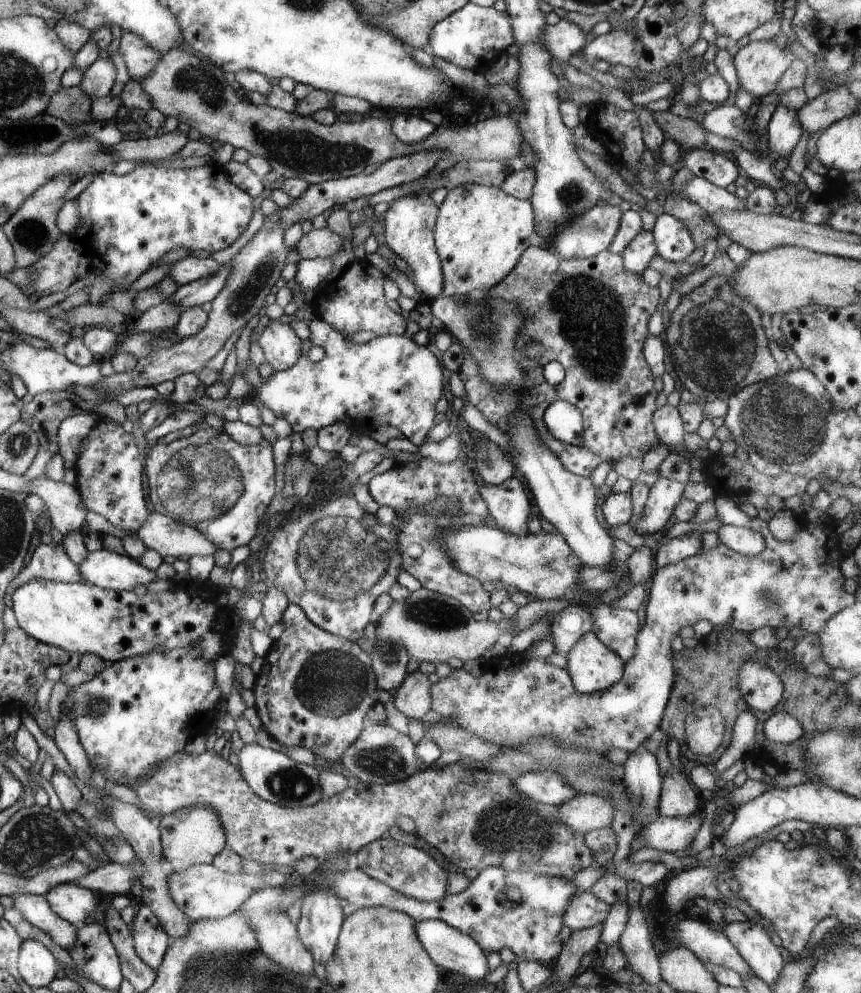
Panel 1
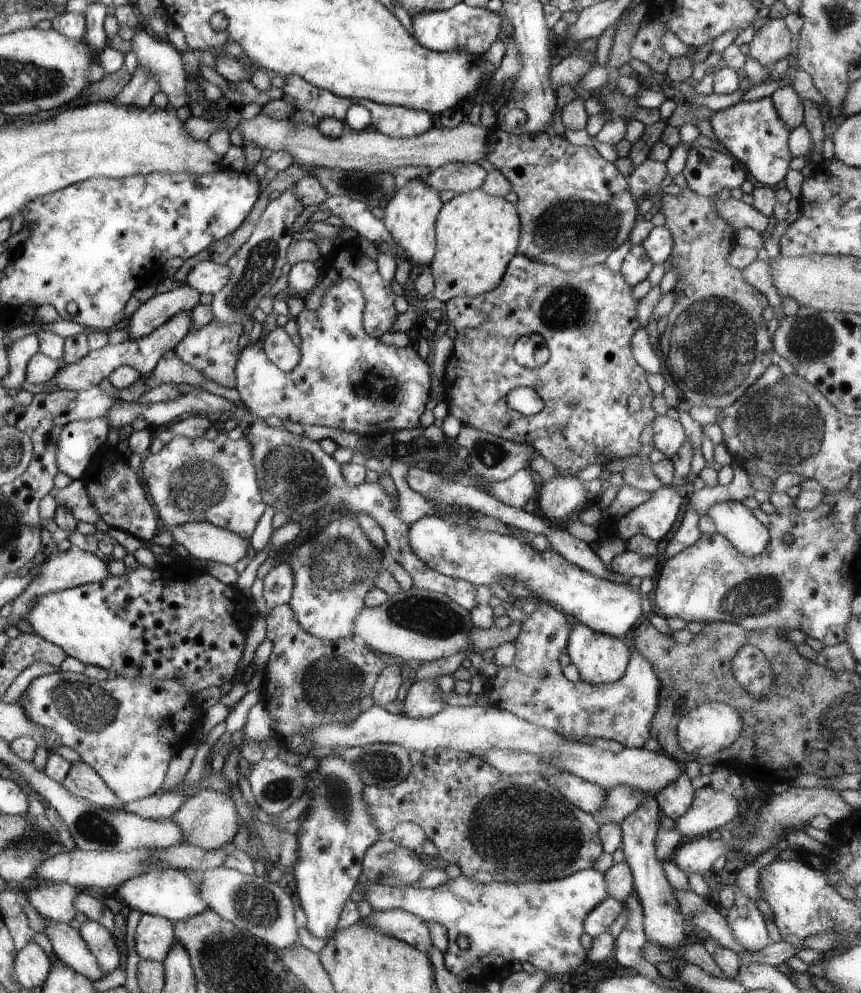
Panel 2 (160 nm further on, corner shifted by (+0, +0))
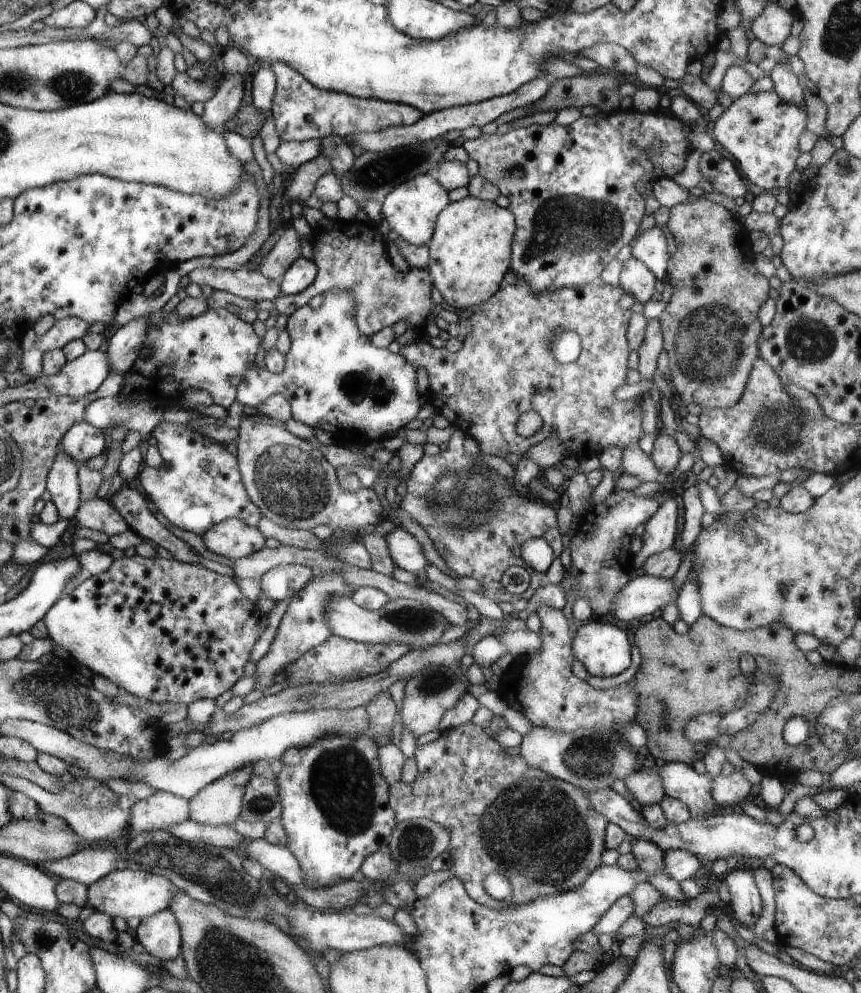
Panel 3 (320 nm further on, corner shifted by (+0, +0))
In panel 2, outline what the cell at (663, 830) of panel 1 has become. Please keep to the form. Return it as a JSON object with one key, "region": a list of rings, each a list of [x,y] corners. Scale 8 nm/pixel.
{"region":[[[708,784],[696,790],[692,807],[687,814],[676,820],[676,832],[684,842],[709,836],[736,818],[738,805],[738,800],[732,794],[714,790]]]}

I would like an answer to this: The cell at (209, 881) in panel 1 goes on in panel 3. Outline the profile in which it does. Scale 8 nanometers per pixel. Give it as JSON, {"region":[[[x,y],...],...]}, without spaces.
{"region":[[[116,868],[106,876],[87,886],[86,907],[102,911],[111,917],[122,916],[128,919],[136,916],[140,919],[151,917],[161,910],[170,909],[174,904],[179,888],[170,880],[146,871],[133,871],[128,868]]]}

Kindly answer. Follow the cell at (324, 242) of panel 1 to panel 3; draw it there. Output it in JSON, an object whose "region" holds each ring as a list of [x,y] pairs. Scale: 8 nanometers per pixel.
{"region":[[[292,225],[284,228],[276,244],[261,258],[261,263],[257,268],[264,276],[269,279],[280,281],[290,265],[300,256],[300,241]]]}

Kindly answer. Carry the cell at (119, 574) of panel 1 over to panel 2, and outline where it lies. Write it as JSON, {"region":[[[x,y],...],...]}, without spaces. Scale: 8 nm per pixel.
{"region":[[[69,549],[66,552],[60,552],[52,555],[44,562],[42,570],[38,572],[38,576],[30,582],[26,590],[22,590],[22,594],[18,594],[18,598],[14,598],[12,602],[12,614],[10,618],[18,619],[24,621],[26,614],[28,614],[28,608],[32,606],[32,600],[36,596],[42,596],[46,592],[56,592],[63,589],[75,588],[78,586],[83,586],[84,584],[90,584],[94,582],[104,582],[104,578],[108,578],[108,566],[102,558],[98,555],[89,554],[83,552],[82,550]]]}

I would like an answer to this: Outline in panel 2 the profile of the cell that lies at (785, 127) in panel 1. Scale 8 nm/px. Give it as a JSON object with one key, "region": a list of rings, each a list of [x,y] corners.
{"region":[[[792,85],[774,90],[770,98],[780,120],[786,124],[788,130],[794,130],[804,124],[804,104]]]}

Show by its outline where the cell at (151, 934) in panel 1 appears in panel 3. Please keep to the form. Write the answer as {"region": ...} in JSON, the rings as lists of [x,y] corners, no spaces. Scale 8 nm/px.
{"region":[[[170,909],[141,919],[140,925],[132,932],[146,952],[160,958],[163,963],[181,956],[182,927]]]}

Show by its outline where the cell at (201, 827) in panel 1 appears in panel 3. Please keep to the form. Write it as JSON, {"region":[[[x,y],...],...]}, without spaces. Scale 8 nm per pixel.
{"region":[[[254,763],[223,774],[189,799],[189,818],[209,825],[232,825],[240,818]]]}

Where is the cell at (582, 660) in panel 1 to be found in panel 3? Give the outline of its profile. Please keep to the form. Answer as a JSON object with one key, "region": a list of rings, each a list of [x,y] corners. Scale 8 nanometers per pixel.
{"region":[[[586,620],[579,624],[575,630],[576,636],[572,640],[572,652],[576,660],[580,660],[584,668],[598,678],[612,678],[626,670],[630,666],[630,642],[626,637],[626,632],[618,627],[618,623],[611,620]]]}

